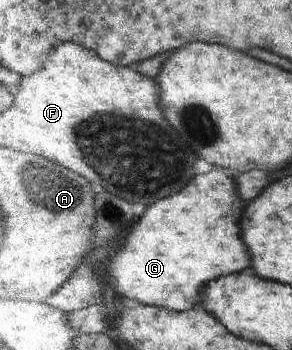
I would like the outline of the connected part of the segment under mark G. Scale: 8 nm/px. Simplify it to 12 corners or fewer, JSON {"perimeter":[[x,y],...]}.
{"perimeter":[[214,168],[156,201],[110,263],[118,296],[181,312],[252,265]]}

